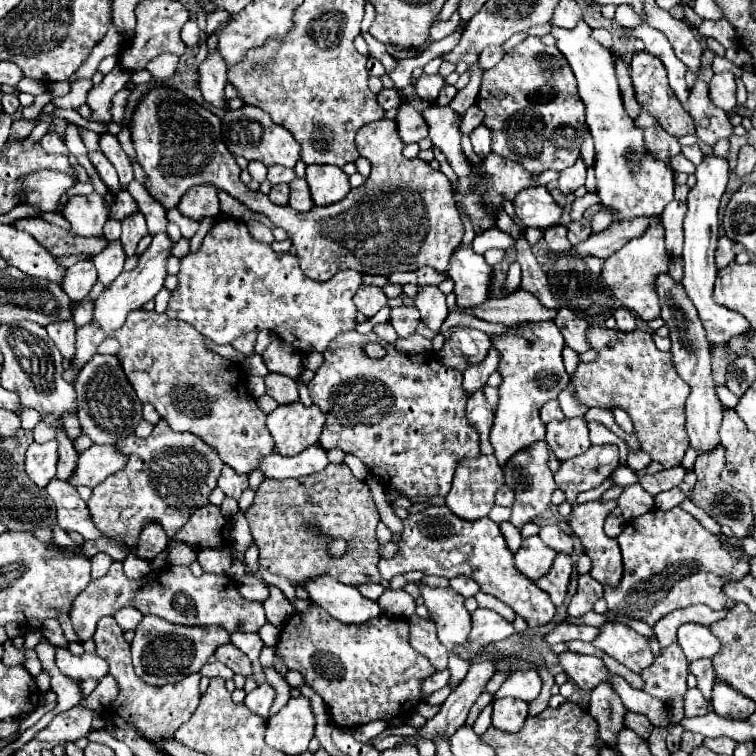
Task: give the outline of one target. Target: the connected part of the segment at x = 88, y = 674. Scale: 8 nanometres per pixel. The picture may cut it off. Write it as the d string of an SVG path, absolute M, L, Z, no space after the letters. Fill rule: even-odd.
M61 646L57 648L57 666L65 676L73 678L75 682L83 682L83 680L99 682L107 674L107 662L97 654L73 656Z

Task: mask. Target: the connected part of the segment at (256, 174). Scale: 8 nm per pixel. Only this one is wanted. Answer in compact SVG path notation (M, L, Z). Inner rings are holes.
M249 162L247 170L249 170L251 178L253 178L253 180L257 180L257 182L263 182L263 180L265 180L265 176L267 176L267 166L265 166L263 162Z

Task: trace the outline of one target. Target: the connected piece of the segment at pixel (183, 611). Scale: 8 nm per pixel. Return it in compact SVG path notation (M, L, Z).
M113 562L109 572L103 578L93 580L75 600L71 606L71 620L73 628L81 642L93 636L93 626L101 616L115 616L121 608L133 606L143 616L153 614L173 624L183 626L223 626L229 634L235 632L259 632L259 628L267 622L263 604L249 602L241 596L233 578L225 574L209 574L203 572L199 578L191 574L189 568L163 568L153 570L137 580L131 580L123 572L123 564Z

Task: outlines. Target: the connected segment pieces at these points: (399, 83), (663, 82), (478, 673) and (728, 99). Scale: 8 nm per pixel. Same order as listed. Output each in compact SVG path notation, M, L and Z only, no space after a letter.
M431 46L427 52L423 52L421 56L417 56L417 58L395 58L395 68L389 72L389 76L391 76L391 80L395 82L395 88L405 88L407 84L409 84L409 78L411 78L411 72L415 70L415 68L423 68L431 58L435 58L437 56L437 52L435 52L435 48Z
M645 50L635 52L633 60L631 60L631 80L633 80L635 96L637 96L637 102L639 102L641 110L649 112L665 128L665 132L669 132L671 136L677 136L677 138L687 136L687 134L695 134L691 116L687 116L687 112L683 110L679 100L675 100L675 96L671 96L671 88L669 88L669 82L667 82L667 72L655 56L651 56Z
M485 660L481 664L471 664L465 680L449 694L449 698L443 702L441 710L435 718L427 720L427 724L421 728L419 738L433 738L435 734L447 734L453 736L459 726L465 724L469 708L473 702L483 694L487 682L497 672L495 660Z
M721 72L721 74L715 74L709 82L709 100L729 112L735 108L737 104L737 98L735 98L735 76L731 72Z

